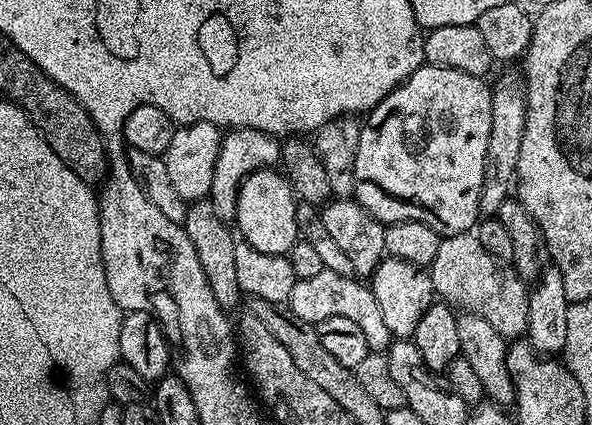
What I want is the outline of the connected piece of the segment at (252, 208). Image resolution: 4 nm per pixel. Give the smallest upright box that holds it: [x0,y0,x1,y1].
[234,168,300,255]

